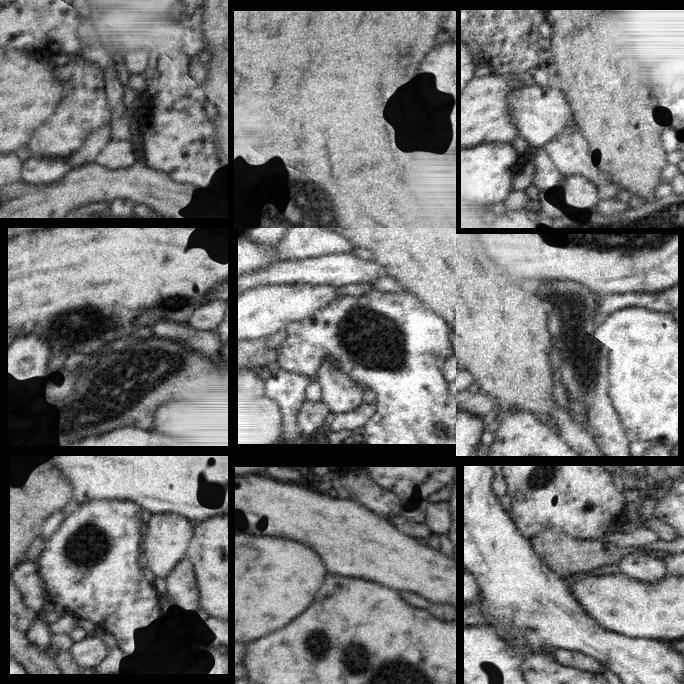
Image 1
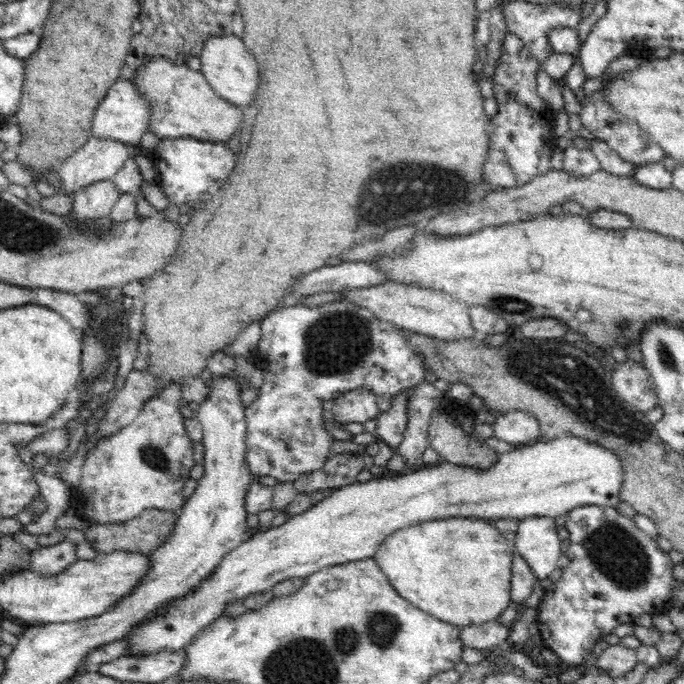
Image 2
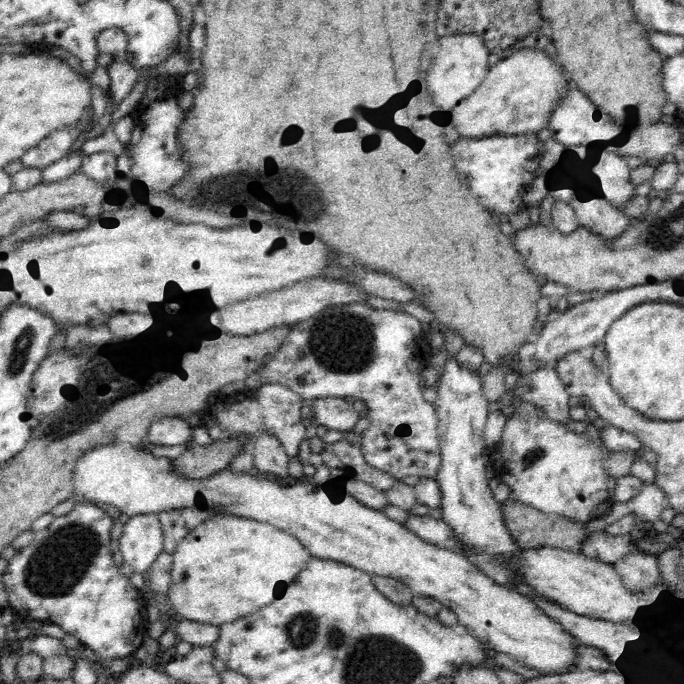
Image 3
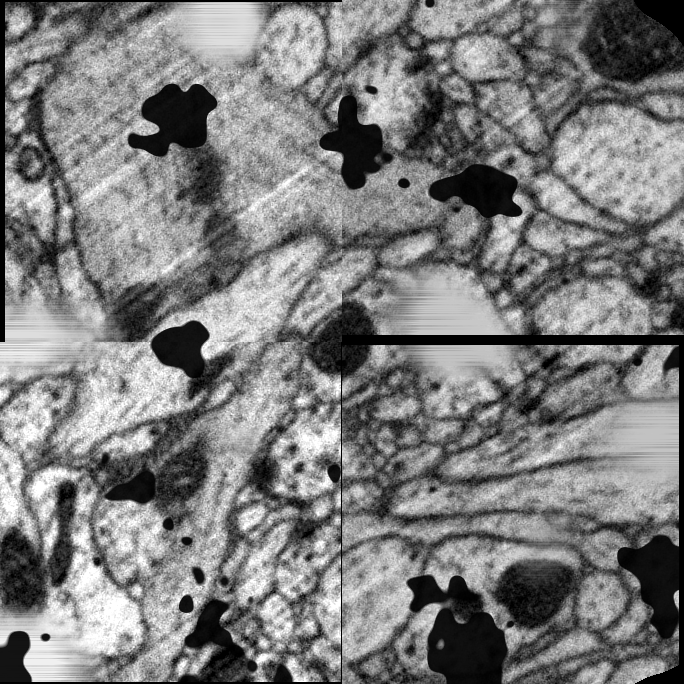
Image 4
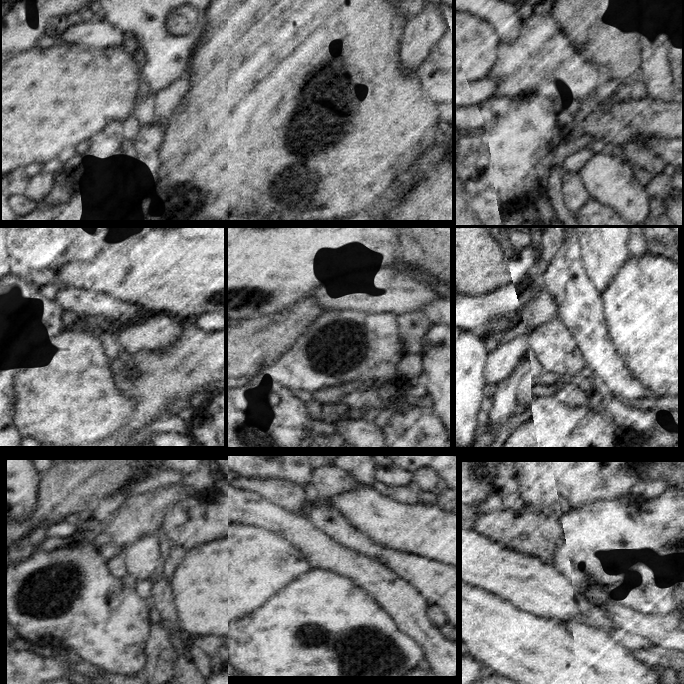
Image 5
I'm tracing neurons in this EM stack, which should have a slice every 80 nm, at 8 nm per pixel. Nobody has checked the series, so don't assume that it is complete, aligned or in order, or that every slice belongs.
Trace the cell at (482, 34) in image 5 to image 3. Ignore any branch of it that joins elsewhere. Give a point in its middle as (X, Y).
(461, 65)

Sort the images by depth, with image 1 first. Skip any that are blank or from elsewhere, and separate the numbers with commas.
1, 2, 3, 4, 5

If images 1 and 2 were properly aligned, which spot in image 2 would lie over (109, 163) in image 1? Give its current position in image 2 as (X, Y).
(583, 168)

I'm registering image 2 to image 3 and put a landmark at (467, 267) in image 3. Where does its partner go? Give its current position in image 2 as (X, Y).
(216, 267)

